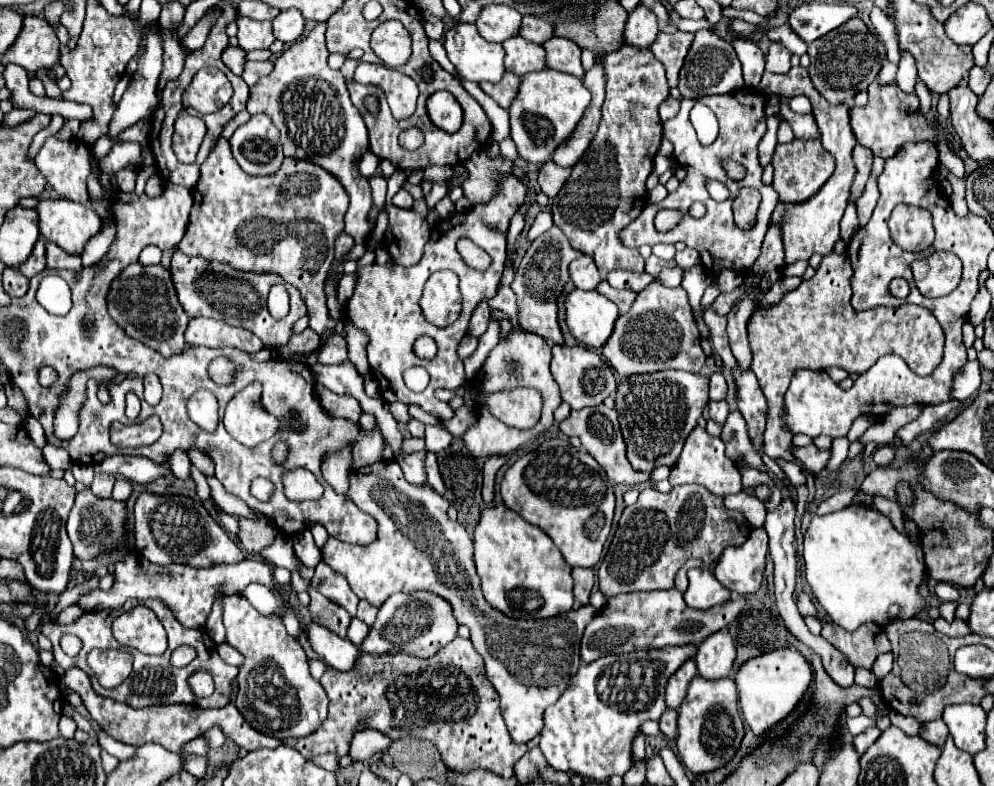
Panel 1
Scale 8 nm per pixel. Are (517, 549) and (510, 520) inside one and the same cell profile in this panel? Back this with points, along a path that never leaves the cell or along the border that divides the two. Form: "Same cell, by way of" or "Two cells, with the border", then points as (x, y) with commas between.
Same cell, by way of (520, 542)

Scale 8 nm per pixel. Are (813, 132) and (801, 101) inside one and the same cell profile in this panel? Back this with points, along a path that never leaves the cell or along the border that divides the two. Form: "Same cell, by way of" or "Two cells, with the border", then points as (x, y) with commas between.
Two cells, with the border (788, 100), (788, 106), (794, 112), (802, 114), (813, 113)

